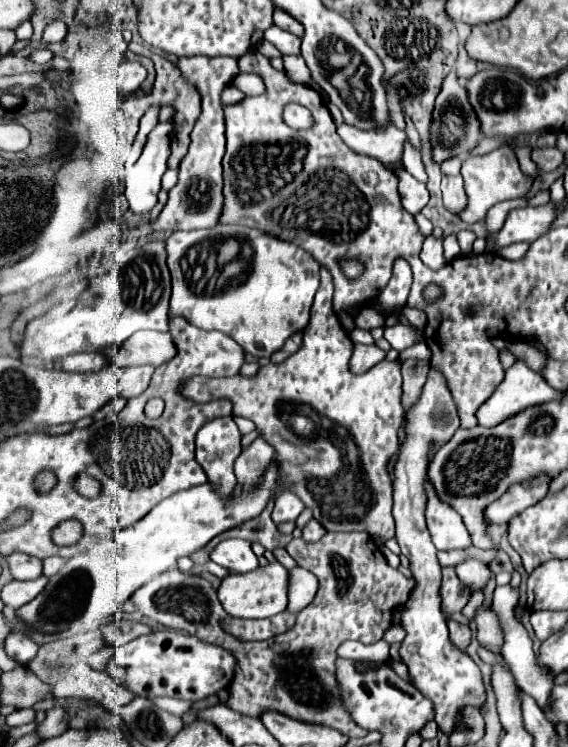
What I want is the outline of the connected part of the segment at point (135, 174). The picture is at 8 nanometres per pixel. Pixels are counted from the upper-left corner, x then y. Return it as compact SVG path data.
M172 119L168 123L156 125L142 149L136 165L126 173L126 199L130 211L148 217L150 209L156 205L156 195L160 191L160 179L166 171L166 159L170 155L168 135L172 133Z

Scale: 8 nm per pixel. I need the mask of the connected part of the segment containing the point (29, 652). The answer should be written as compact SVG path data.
M10 633L4 641L4 647L6 647L6 655L12 657L22 667L26 667L30 659L34 659L34 655L38 653L38 645L20 633Z

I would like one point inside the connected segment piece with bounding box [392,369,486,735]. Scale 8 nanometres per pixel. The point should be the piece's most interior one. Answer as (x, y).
(447, 676)

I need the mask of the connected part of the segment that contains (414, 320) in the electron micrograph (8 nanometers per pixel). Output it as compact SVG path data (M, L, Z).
M404 307L404 309L402 309L402 315L404 315L414 327L418 327L418 329L422 329L422 327L426 325L426 315L424 315L422 309Z

